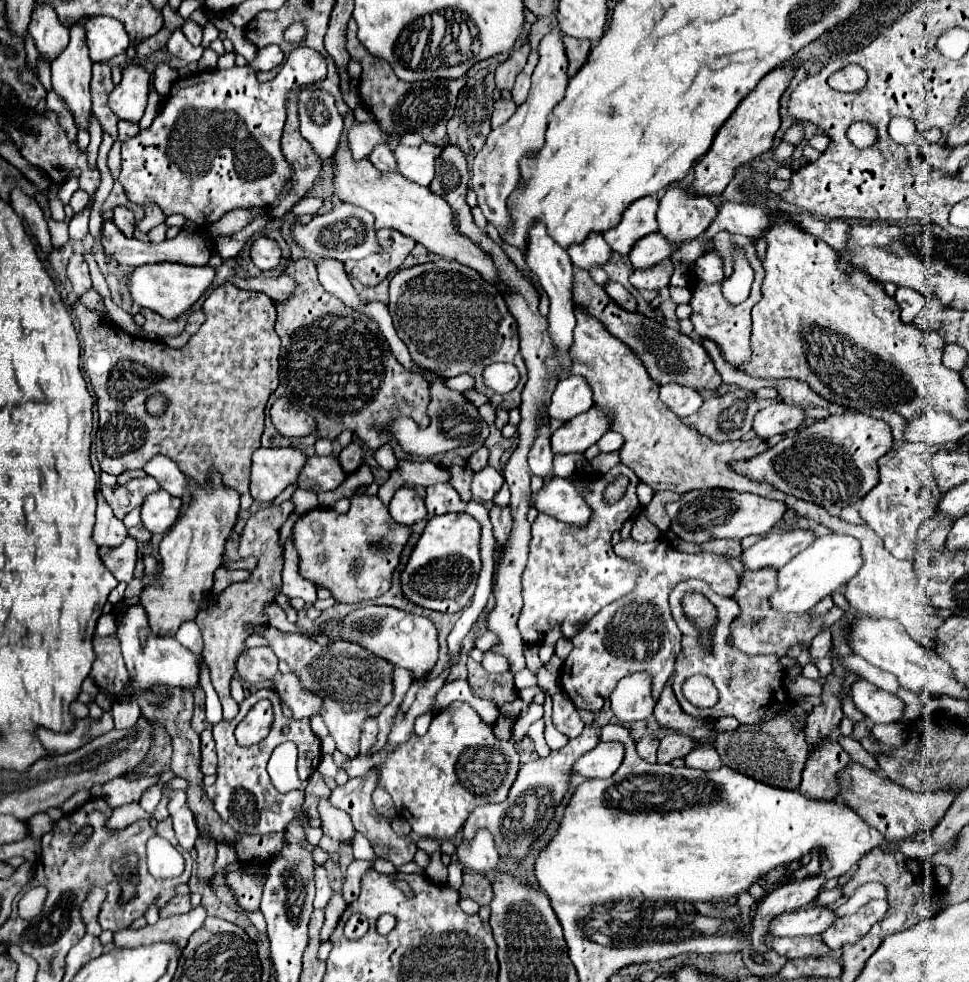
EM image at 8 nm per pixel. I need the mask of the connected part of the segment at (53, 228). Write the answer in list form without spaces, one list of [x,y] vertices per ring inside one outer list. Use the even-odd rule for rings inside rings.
[[[49,218],[47,224],[49,224],[49,233],[53,247],[55,249],[61,249],[69,240],[67,222],[57,222],[57,220]]]

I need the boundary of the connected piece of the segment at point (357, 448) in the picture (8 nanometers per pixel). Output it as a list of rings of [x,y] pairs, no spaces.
[[[351,442],[339,454],[339,464],[345,474],[353,474],[361,466],[361,462],[363,462],[363,448],[359,442]]]

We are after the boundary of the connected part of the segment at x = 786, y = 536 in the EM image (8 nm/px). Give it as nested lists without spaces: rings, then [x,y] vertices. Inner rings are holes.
[[[791,530],[791,532],[767,532],[757,544],[743,550],[739,562],[745,570],[757,568],[781,568],[789,562],[789,558],[797,556],[801,548],[807,548],[815,536],[807,530]]]

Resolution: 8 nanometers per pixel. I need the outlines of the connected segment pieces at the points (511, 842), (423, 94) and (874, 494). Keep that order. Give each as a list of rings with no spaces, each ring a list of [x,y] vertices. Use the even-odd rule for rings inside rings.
[[[585,728],[583,734],[579,738],[573,738],[567,742],[565,748],[551,752],[547,758],[537,758],[533,762],[527,762],[521,766],[517,780],[513,782],[507,798],[499,804],[487,804],[487,806],[479,806],[469,820],[465,822],[463,828],[463,840],[471,840],[475,836],[475,830],[479,828],[487,828],[493,836],[495,836],[495,844],[501,856],[517,856],[523,858],[529,852],[529,846],[533,844],[533,840],[537,840],[539,834],[543,834],[543,830],[547,828],[547,824],[551,822],[555,808],[559,806],[559,802],[563,800],[565,792],[567,792],[567,782],[569,776],[565,776],[565,772],[569,772],[569,768],[573,766],[573,760],[577,760],[577,756],[583,756],[583,752],[589,752],[589,748],[593,748],[595,744],[599,744],[599,734],[595,732],[595,728]]]
[[[349,20],[347,26],[347,52],[353,60],[357,60],[363,68],[361,80],[359,80],[359,94],[361,94],[361,106],[371,110],[375,116],[377,126],[391,136],[403,136],[409,132],[415,132],[425,138],[425,142],[435,146],[447,144],[447,122],[453,116],[455,102],[459,90],[465,86],[467,76],[455,78],[455,80],[419,80],[419,82],[403,82],[395,76],[393,68],[385,64],[385,60],[377,60],[369,54],[369,50],[363,48],[363,44],[357,40],[357,26],[355,20]]]
[[[891,458],[881,466],[879,484],[861,500],[861,518],[865,524],[883,540],[885,548],[899,560],[913,560],[917,552],[917,530],[919,526],[935,515],[940,498],[938,486],[932,478],[931,484],[921,485],[917,472],[903,464],[899,458]]]

